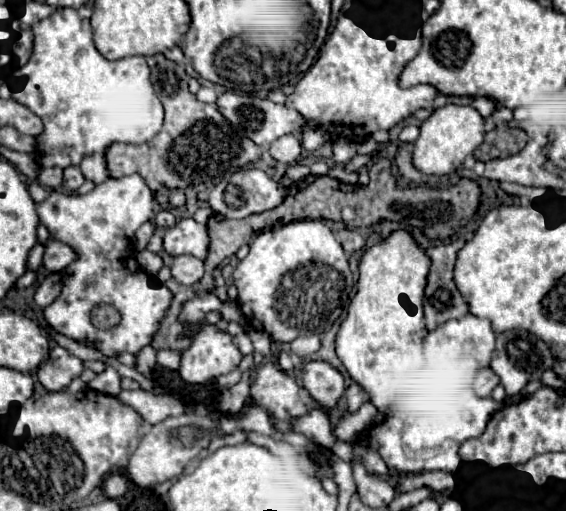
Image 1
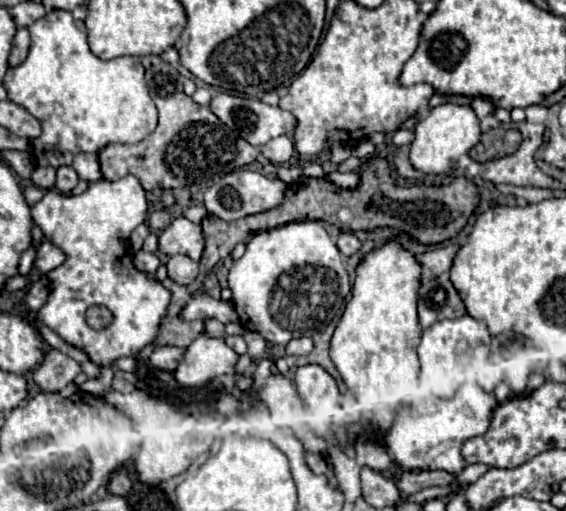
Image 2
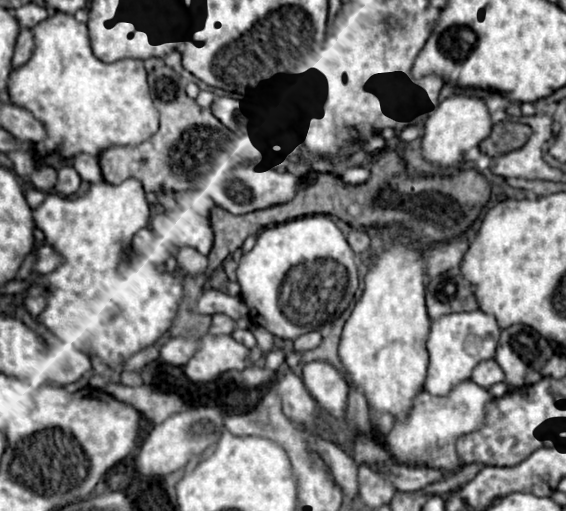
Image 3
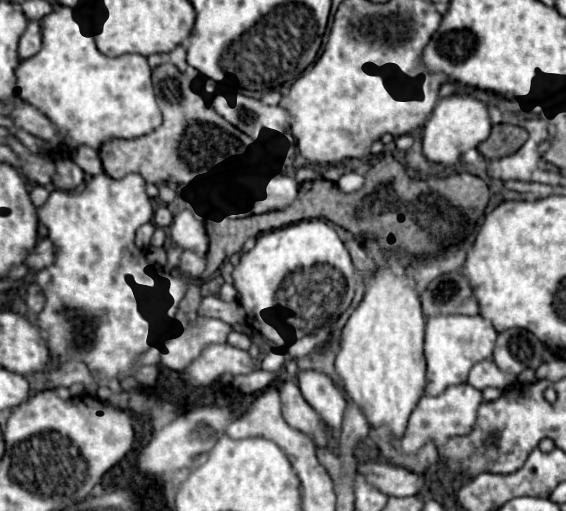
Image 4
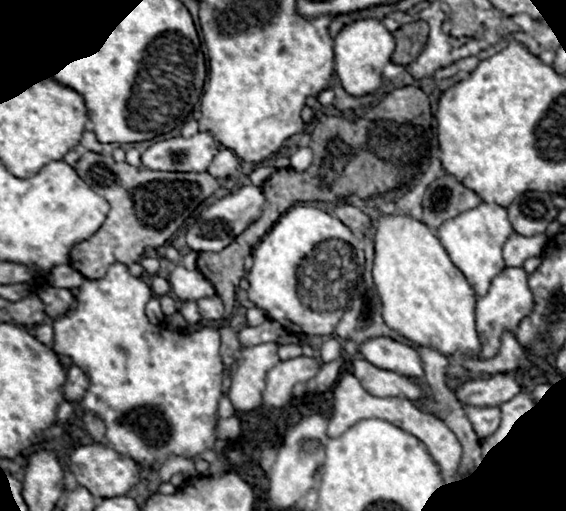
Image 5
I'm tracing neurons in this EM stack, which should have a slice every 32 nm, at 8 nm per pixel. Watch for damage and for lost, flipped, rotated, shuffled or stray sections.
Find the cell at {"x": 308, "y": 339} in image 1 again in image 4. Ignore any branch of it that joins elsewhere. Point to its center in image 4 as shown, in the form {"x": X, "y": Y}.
{"x": 305, "y": 346}

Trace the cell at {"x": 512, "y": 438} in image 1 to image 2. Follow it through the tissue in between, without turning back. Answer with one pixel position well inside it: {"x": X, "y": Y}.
{"x": 525, "y": 426}

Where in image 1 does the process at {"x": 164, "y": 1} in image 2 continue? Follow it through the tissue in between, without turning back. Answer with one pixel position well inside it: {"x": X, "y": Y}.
{"x": 133, "y": 14}

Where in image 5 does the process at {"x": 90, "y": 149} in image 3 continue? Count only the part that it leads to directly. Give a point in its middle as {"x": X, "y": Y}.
{"x": 34, "y": 221}

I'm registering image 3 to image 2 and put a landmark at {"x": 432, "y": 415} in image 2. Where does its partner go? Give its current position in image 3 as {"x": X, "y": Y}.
{"x": 431, "y": 413}

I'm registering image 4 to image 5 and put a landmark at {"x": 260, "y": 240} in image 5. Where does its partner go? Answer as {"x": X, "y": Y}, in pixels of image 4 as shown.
{"x": 272, "y": 230}

